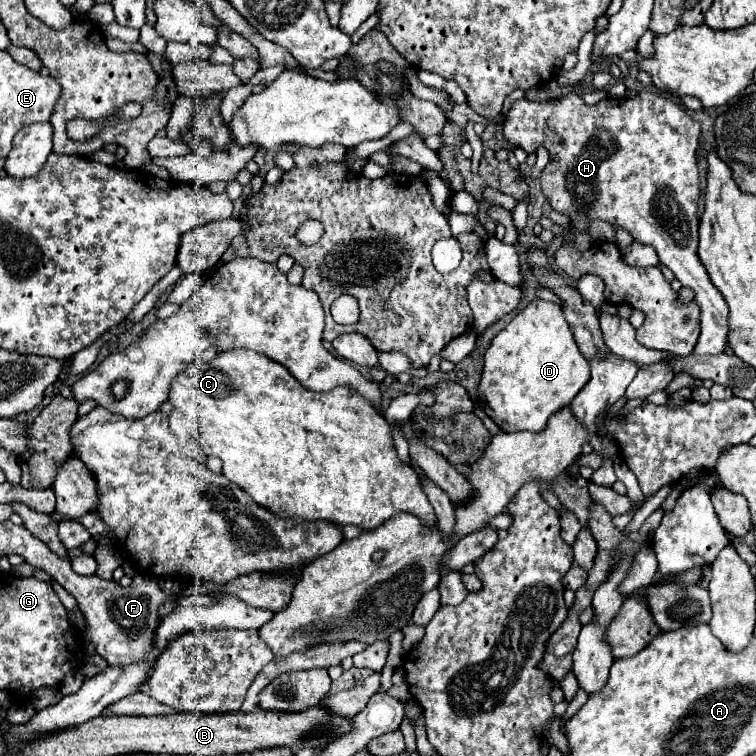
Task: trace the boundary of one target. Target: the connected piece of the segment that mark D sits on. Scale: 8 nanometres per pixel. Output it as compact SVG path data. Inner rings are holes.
M534 300L518 316L514 316L514 320L502 332L496 334L490 348L482 354L482 374L476 388L476 398L482 400L482 404L488 408L490 418L504 432L516 430L540 432L544 430L548 418L554 412L572 402L572 398L584 388L588 378L590 378L588 360L576 348L574 336L568 328L562 308L554 302Z

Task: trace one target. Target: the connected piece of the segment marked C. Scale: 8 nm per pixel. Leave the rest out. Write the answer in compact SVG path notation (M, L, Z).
M236 348L236 350L230 350L230 352L220 352L210 364L202 362L200 358L194 360L194 364L190 364L188 370L184 370L174 382L172 382L172 390L170 390L170 404L172 404L172 411L169 415L170 426L177 426L177 424L185 424L185 417L194 422L198 422L198 433L200 435L200 444L204 448L206 454L210 456L218 456L222 460L222 474L232 480L234 484L238 484L242 490L246 490L256 504L268 508L272 514L276 516L282 516L282 518L290 518L294 522L308 522L308 520L326 520L326 522L332 522L336 526L346 526L346 524L352 524L352 526L358 526L362 528L362 532L368 532L368 530L374 530L378 528L380 524L384 524L390 516L396 516L400 512L410 512L414 514L416 518L420 518L426 526L434 526L438 520L436 520L436 514L434 514L434 508L430 506L428 502L428 496L424 494L422 486L420 486L420 480L416 476L416 472L408 466L408 464L402 464L396 456L396 448L392 446L392 438L390 438L390 428L386 424L386 420L382 418L382 414L372 406L368 404L368 400L352 390L352 388L334 388L334 390L328 390L328 392L314 392L314 390L306 390L282 364L276 364L274 360L268 360L268 356L260 356L258 352L252 352L252 350L242 350L242 348Z

